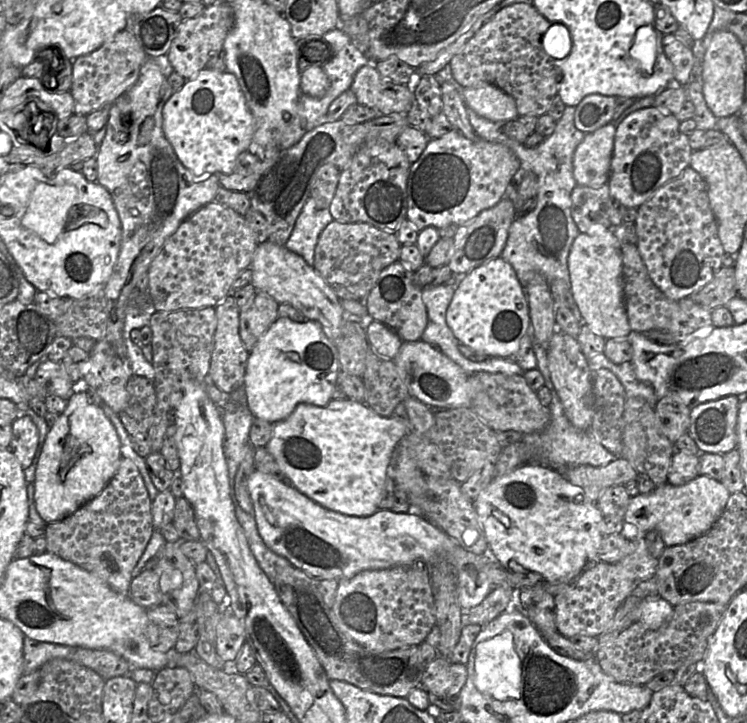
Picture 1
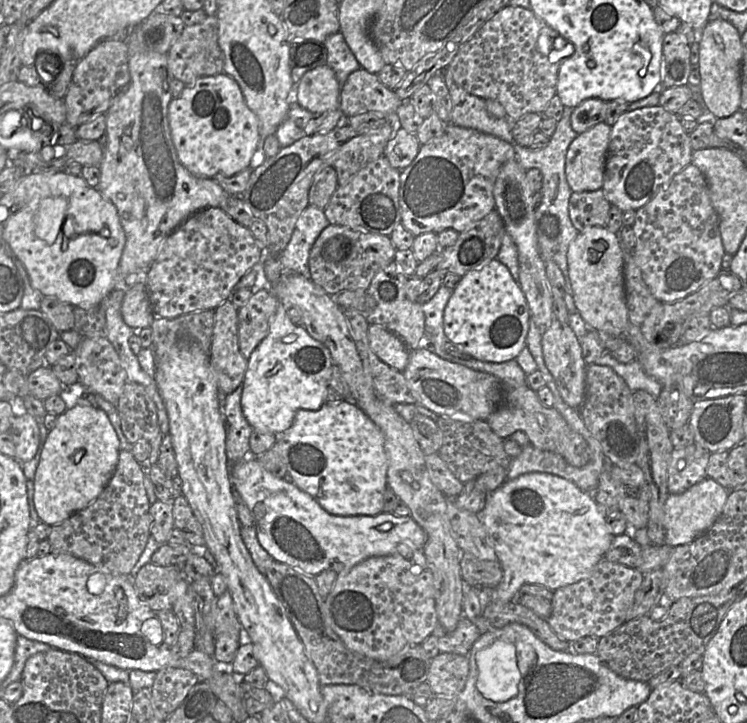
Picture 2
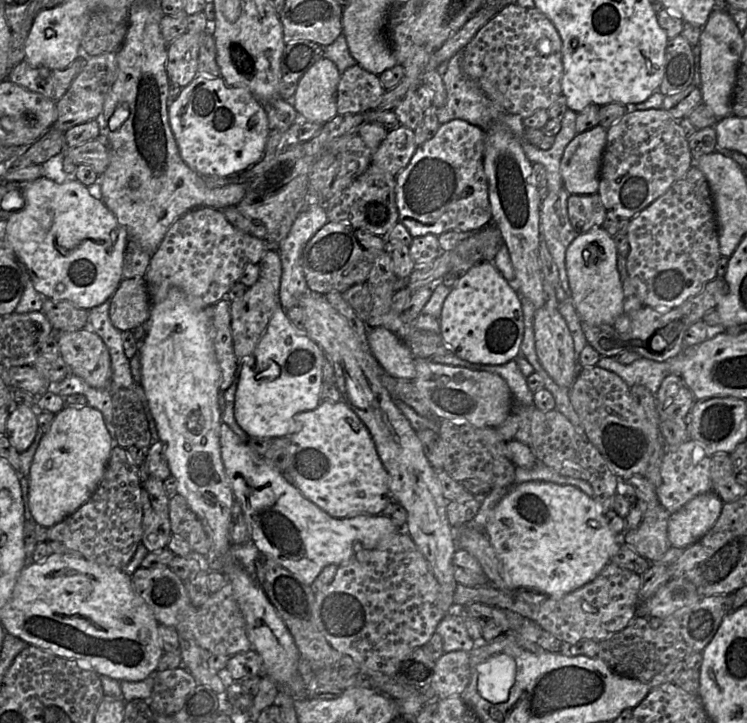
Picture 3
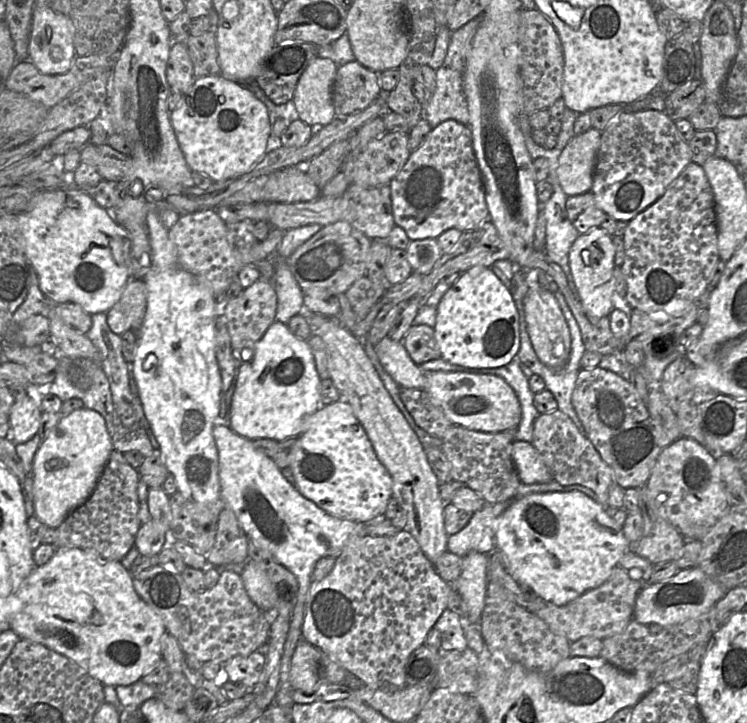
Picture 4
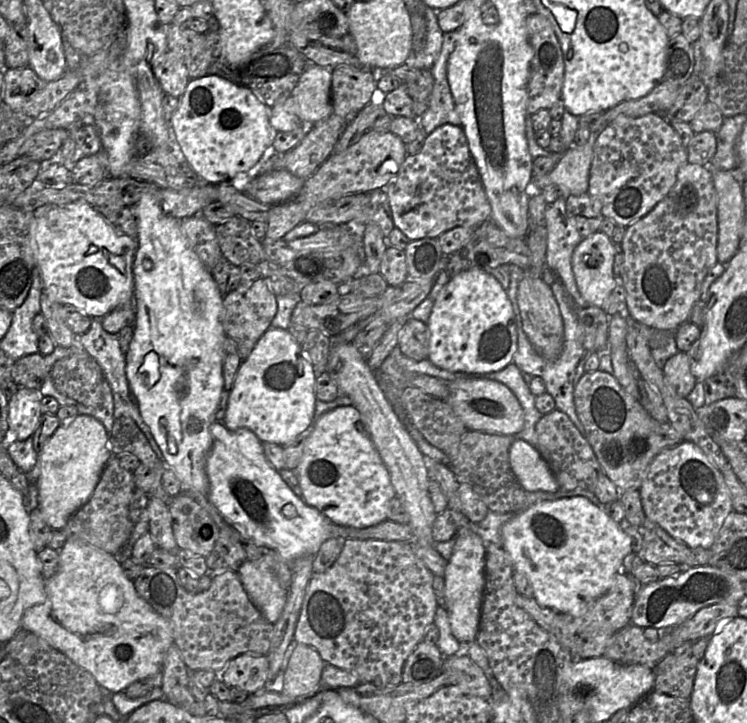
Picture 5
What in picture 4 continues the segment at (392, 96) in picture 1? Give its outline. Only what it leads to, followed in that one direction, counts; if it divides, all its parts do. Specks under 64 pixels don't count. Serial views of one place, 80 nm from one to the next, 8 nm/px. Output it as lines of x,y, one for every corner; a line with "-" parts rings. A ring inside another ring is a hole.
356,60
338,66
332,88
336,117
366,109
381,93
378,73

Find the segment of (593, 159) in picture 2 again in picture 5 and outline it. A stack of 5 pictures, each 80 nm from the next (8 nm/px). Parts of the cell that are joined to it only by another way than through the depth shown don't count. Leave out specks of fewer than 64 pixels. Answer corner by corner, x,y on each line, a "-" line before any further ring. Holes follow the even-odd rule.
591,133
583,146
568,148
550,173
543,176
533,175
531,182
535,188
542,190
546,186
557,185
565,198
587,193
596,138
597,134

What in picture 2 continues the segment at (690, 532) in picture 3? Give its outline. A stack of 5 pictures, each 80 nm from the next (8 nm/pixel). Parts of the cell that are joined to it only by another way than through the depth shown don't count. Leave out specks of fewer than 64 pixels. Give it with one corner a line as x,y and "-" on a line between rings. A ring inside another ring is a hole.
706,477
681,494
669,494
664,509
665,543
672,547
692,542
708,530
722,513
729,490

